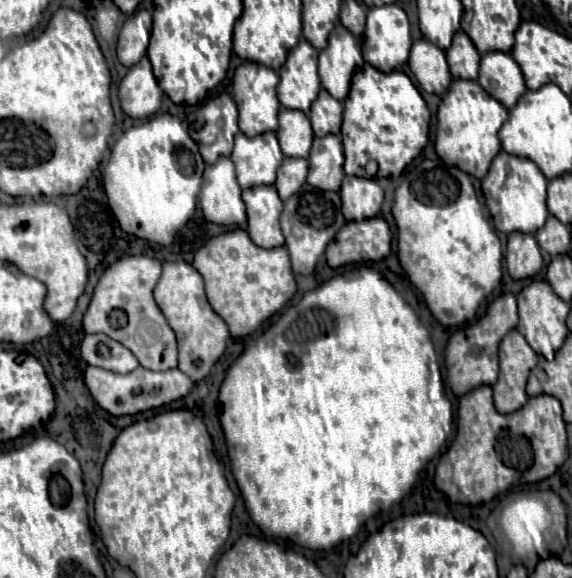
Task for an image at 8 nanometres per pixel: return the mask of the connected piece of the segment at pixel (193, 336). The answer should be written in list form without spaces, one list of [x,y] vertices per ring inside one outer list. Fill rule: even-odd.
[[[163,263],[161,279],[153,291],[159,309],[177,335],[179,343],[179,369],[193,381],[201,381],[209,375],[211,367],[225,353],[229,337],[225,321],[211,309],[205,297],[205,285],[199,271],[189,263]]]

